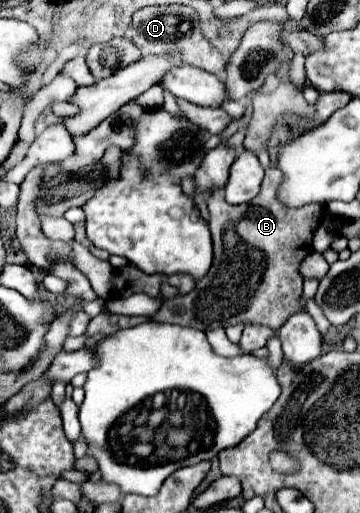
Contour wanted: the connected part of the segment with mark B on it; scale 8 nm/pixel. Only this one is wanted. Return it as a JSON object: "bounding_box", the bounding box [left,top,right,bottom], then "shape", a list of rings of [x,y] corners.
{"bounding_box":[152,167,324,331],"shape":[[[268,167],[262,189],[250,201],[250,205],[226,203],[222,189],[212,189],[208,193],[208,223],[214,241],[214,263],[210,273],[198,281],[188,295],[166,299],[152,321],[202,331],[238,323],[262,323],[280,329],[282,323],[298,311],[298,299],[302,295],[302,277],[298,277],[298,265],[302,263],[302,257],[312,251],[312,229],[318,213],[324,207],[306,205],[302,209],[286,209],[276,199],[278,181],[282,181],[280,171]]]}

